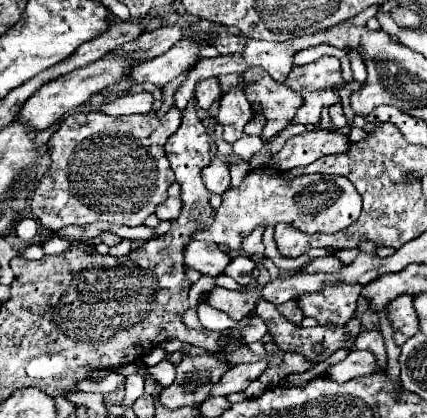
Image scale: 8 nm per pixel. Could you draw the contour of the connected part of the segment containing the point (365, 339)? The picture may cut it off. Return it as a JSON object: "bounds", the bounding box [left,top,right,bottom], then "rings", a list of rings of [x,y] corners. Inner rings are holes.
{"bounds":[356,330,386,372],"rings":[[[364,330],[358,334],[356,338],[356,348],[358,350],[370,350],[376,358],[378,364],[378,372],[386,370],[386,348],[384,348],[384,340],[382,334],[378,330]]]}

